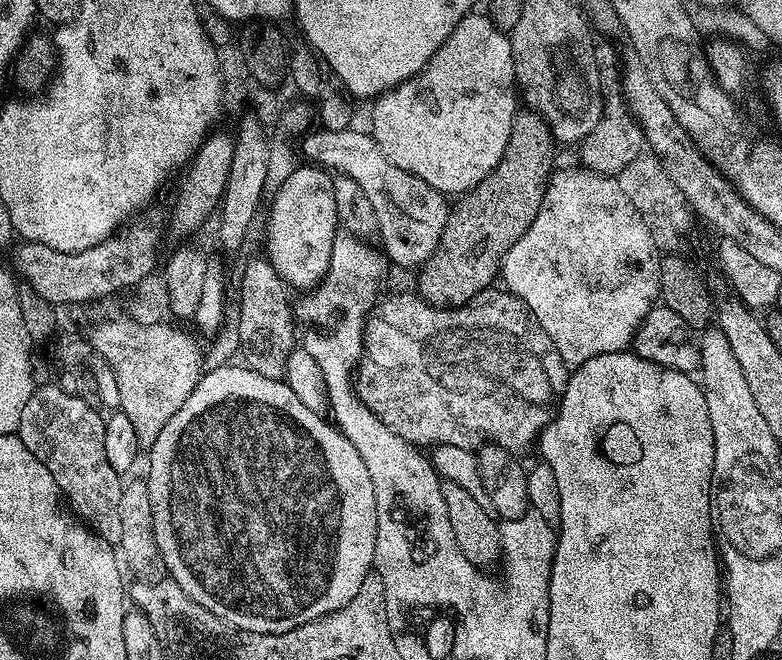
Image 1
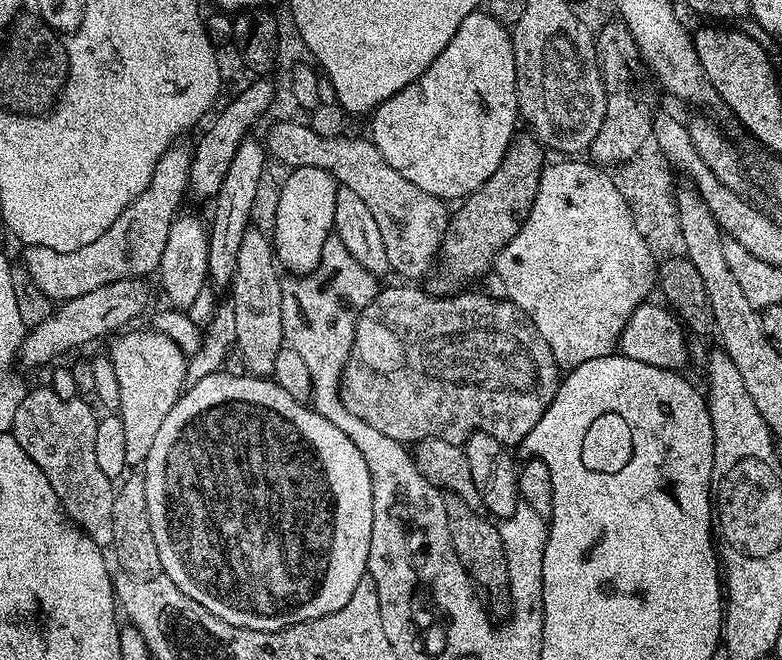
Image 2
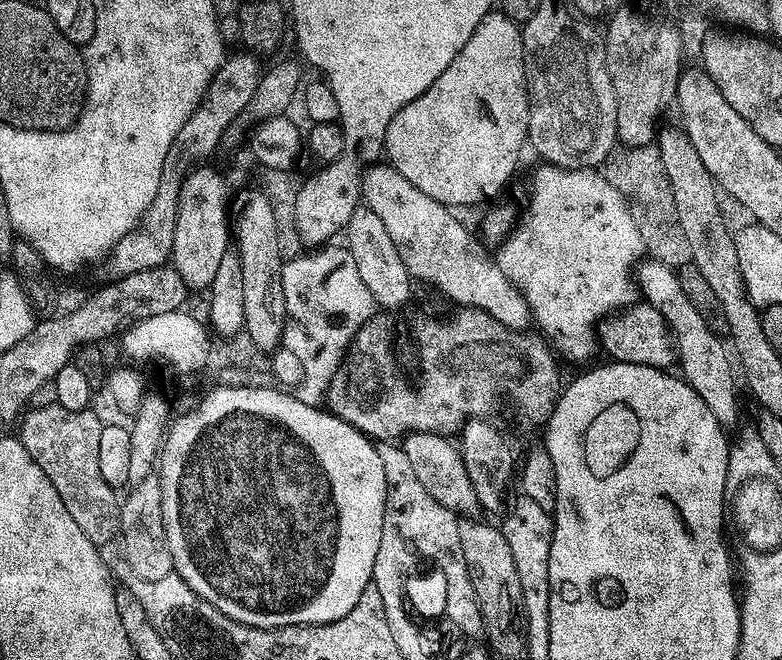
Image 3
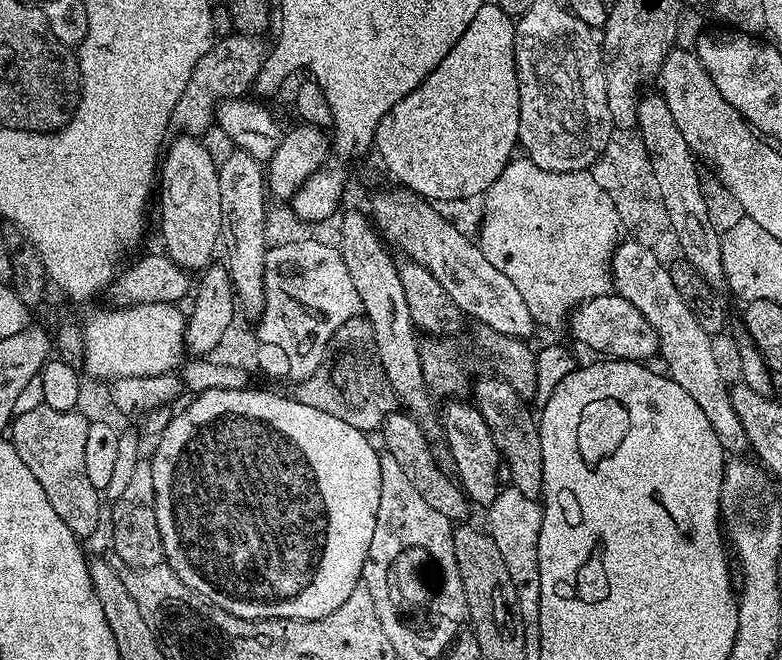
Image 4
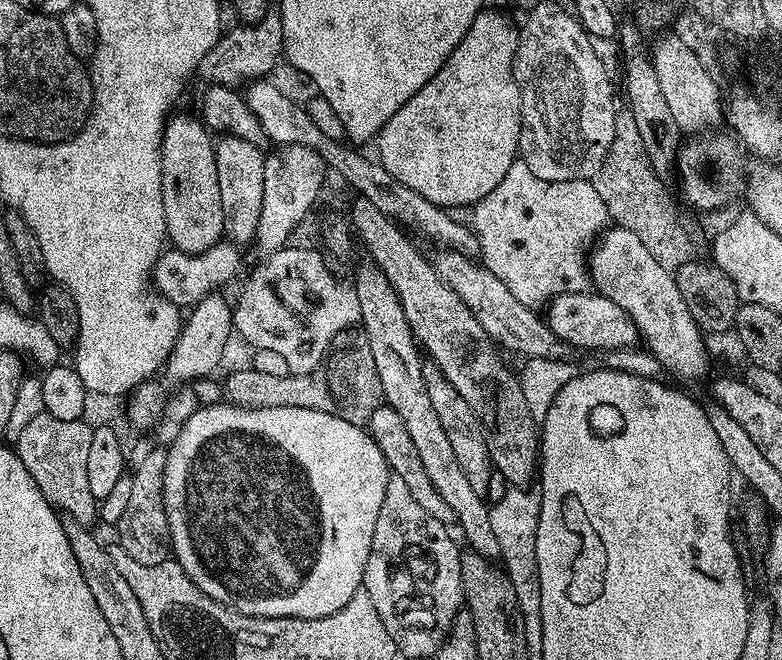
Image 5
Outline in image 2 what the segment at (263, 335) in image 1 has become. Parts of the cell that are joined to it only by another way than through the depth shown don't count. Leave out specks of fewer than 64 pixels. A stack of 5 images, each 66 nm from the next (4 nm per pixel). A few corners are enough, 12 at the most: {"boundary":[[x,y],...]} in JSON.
{"boundary":[[250,230],[230,296],[235,347],[249,373],[272,376],[285,347],[274,244]]}

